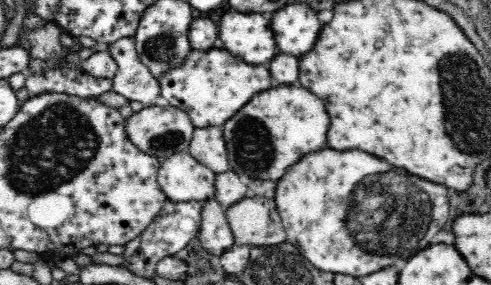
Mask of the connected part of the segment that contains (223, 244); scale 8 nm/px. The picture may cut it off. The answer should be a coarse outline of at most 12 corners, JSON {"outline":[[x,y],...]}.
{"outline":[[206,201],[198,235],[214,258],[235,244],[224,207]]}

